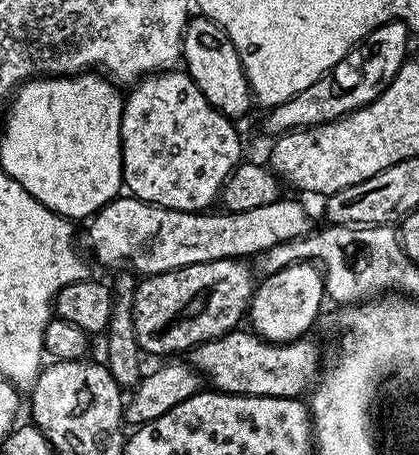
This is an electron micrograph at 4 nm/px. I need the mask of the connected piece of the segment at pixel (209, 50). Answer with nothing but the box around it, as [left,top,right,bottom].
[181,16,251,119]

